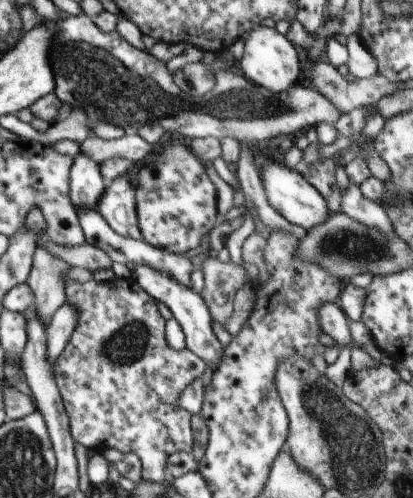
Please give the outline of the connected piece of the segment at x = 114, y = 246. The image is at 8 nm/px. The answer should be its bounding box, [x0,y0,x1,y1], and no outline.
[76,206,198,288]

